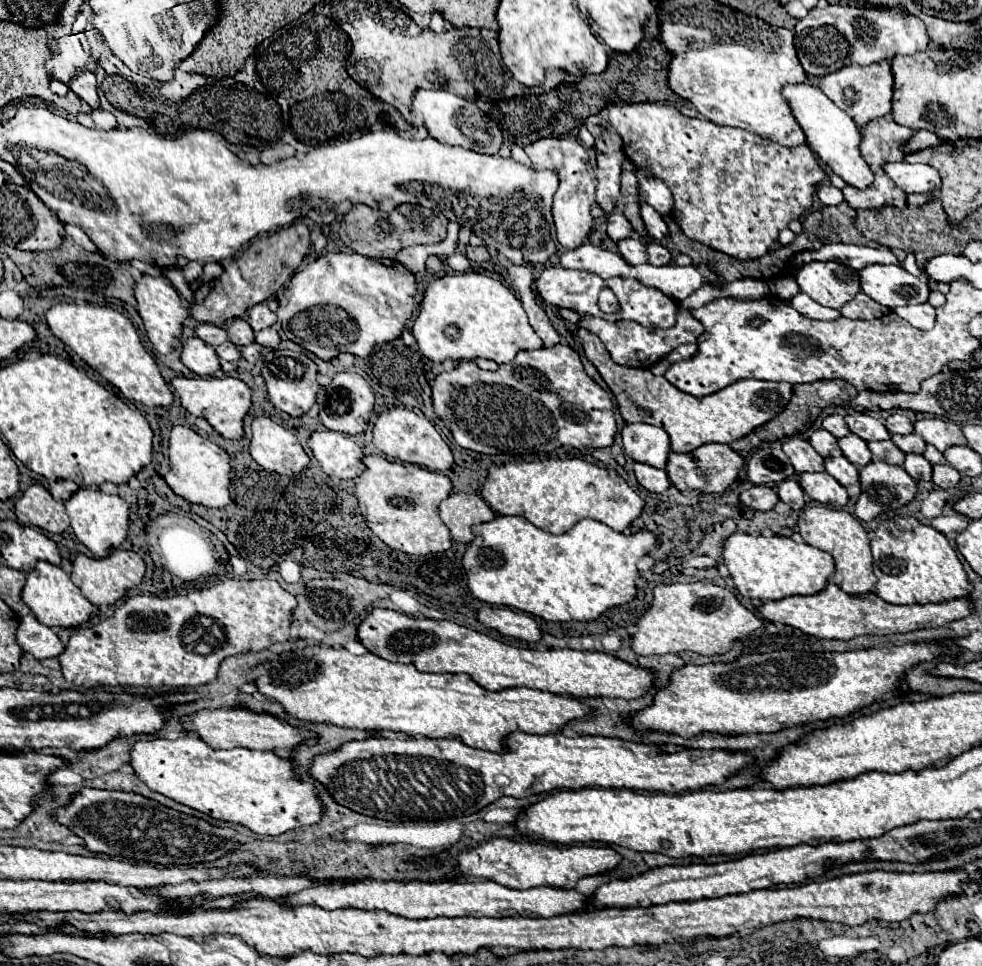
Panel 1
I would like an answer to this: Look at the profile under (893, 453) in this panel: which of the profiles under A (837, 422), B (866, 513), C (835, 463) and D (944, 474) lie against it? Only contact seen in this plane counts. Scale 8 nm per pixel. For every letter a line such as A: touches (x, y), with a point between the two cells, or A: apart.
A: apart
B: touches (888, 462)
C: apart
D: apart

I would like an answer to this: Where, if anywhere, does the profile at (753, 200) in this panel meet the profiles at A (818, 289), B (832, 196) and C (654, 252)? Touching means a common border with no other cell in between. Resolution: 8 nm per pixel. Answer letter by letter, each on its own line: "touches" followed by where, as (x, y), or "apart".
A: apart
B: touches (819, 185)
C: apart

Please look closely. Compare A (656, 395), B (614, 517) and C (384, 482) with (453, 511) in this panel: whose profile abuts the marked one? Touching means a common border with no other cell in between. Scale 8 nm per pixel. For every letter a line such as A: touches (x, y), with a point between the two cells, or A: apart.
A: apart
B: touches (487, 503)
C: touches (441, 517)

